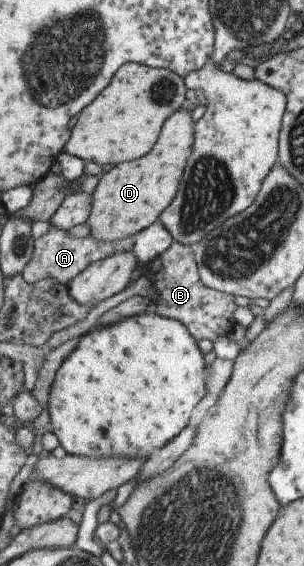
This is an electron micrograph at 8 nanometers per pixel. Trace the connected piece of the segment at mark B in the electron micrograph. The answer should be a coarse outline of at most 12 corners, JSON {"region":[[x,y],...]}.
{"region":[[174,242],[147,269],[153,314],[194,338],[234,328],[236,298],[202,282],[193,246]]}

